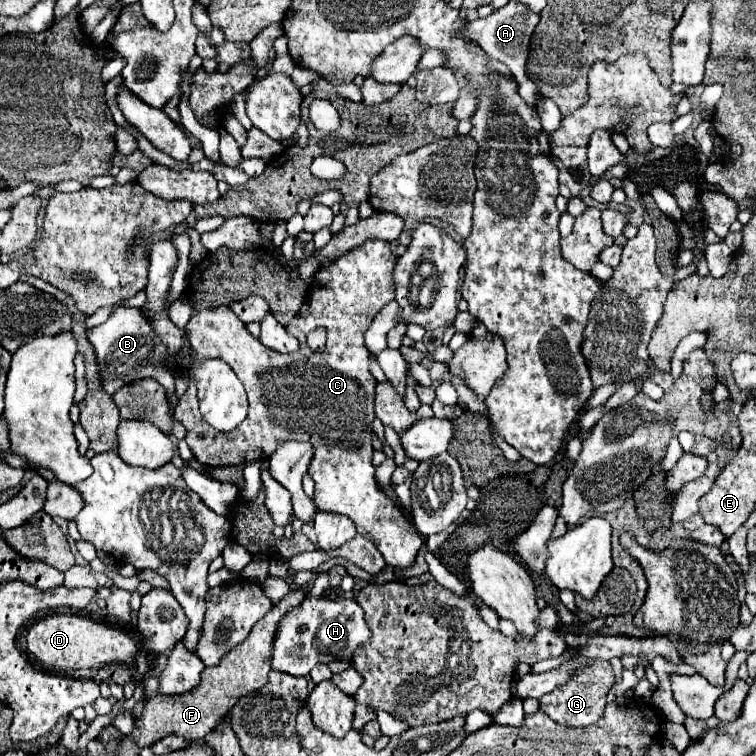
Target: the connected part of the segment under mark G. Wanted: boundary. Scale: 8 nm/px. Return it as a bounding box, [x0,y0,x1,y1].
[539,661,615,727]

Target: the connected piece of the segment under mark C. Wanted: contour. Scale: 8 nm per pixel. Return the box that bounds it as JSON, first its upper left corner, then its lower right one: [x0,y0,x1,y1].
[173,239,423,569]

